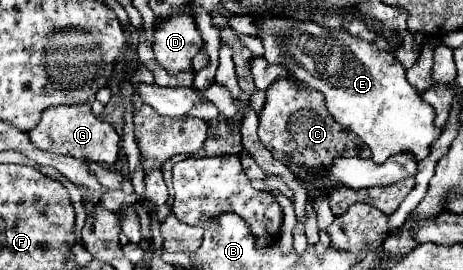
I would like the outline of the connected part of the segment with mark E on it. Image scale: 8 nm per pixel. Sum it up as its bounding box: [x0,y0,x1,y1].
[256,18,442,164]

